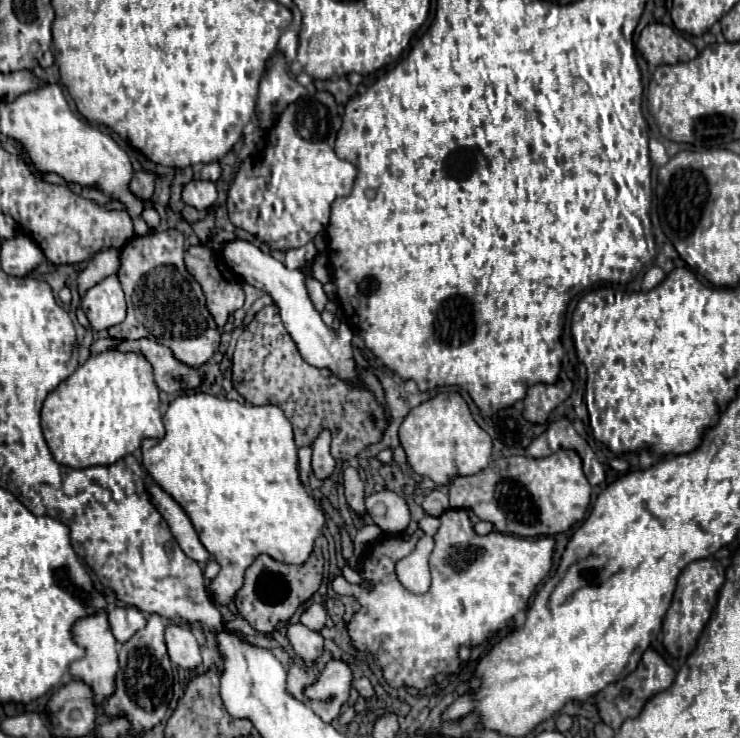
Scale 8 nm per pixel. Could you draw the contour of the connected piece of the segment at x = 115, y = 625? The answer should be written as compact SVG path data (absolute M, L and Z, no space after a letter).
M118 606L114 608L110 614L110 628L112 628L112 634L118 642L128 642L138 630L142 630L146 626L146 616L134 608L134 606Z

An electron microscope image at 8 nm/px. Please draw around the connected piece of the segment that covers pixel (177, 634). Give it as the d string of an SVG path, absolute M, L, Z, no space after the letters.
M168 624L164 630L164 642L168 648L168 656L176 666L196 668L202 662L200 646L188 628L178 624Z

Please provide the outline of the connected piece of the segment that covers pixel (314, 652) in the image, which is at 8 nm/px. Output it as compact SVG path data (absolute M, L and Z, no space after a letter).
M288 624L288 640L296 656L300 656L306 664L314 662L324 646L324 638L304 624Z

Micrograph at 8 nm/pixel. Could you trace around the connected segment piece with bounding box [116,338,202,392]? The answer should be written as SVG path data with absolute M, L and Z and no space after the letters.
M122 340L116 350L122 352L136 352L142 354L150 364L154 372L154 380L160 390L164 392L194 392L202 384L202 374L198 368L182 366L172 354L170 348L150 340Z

